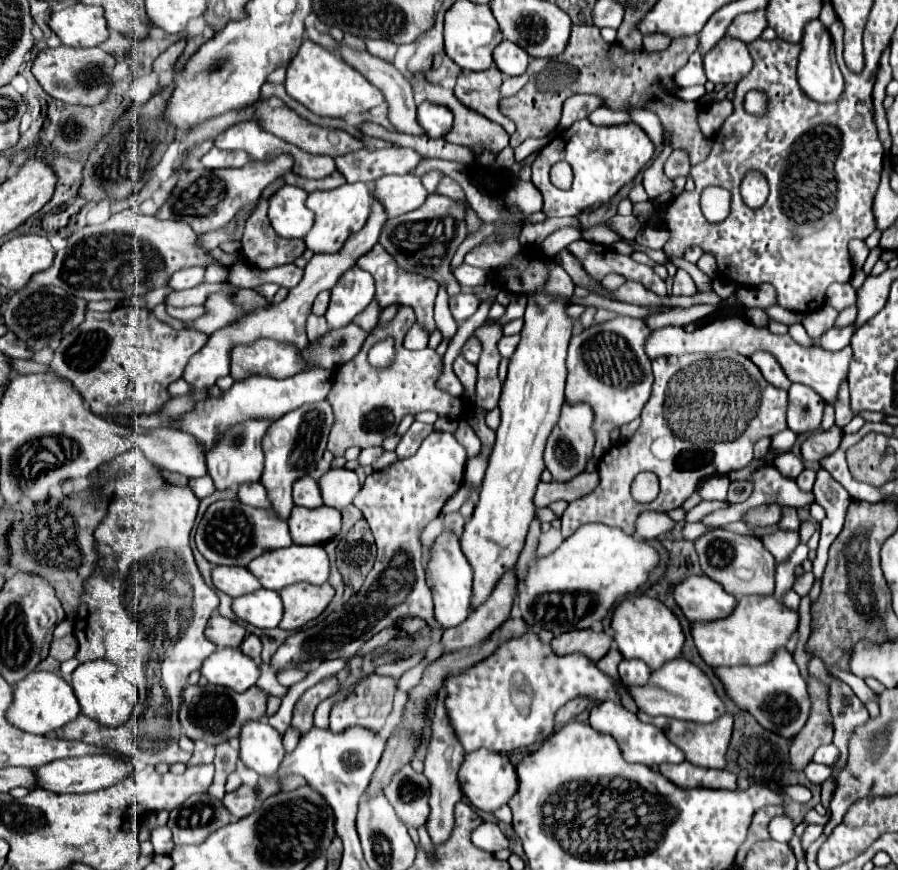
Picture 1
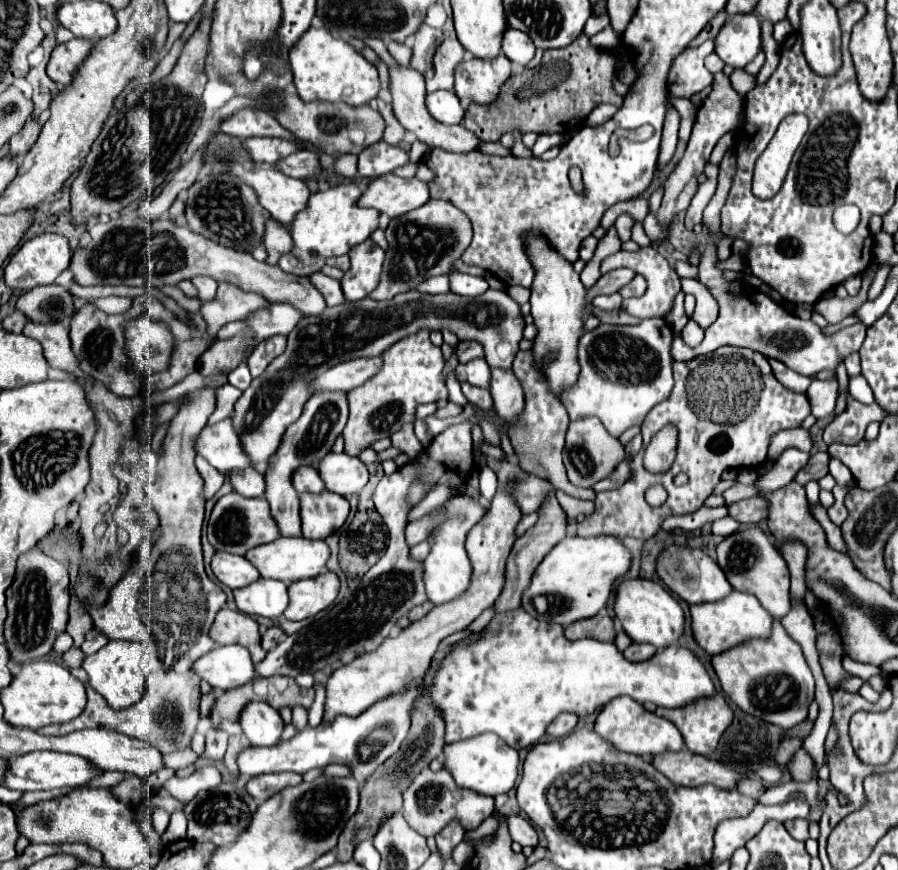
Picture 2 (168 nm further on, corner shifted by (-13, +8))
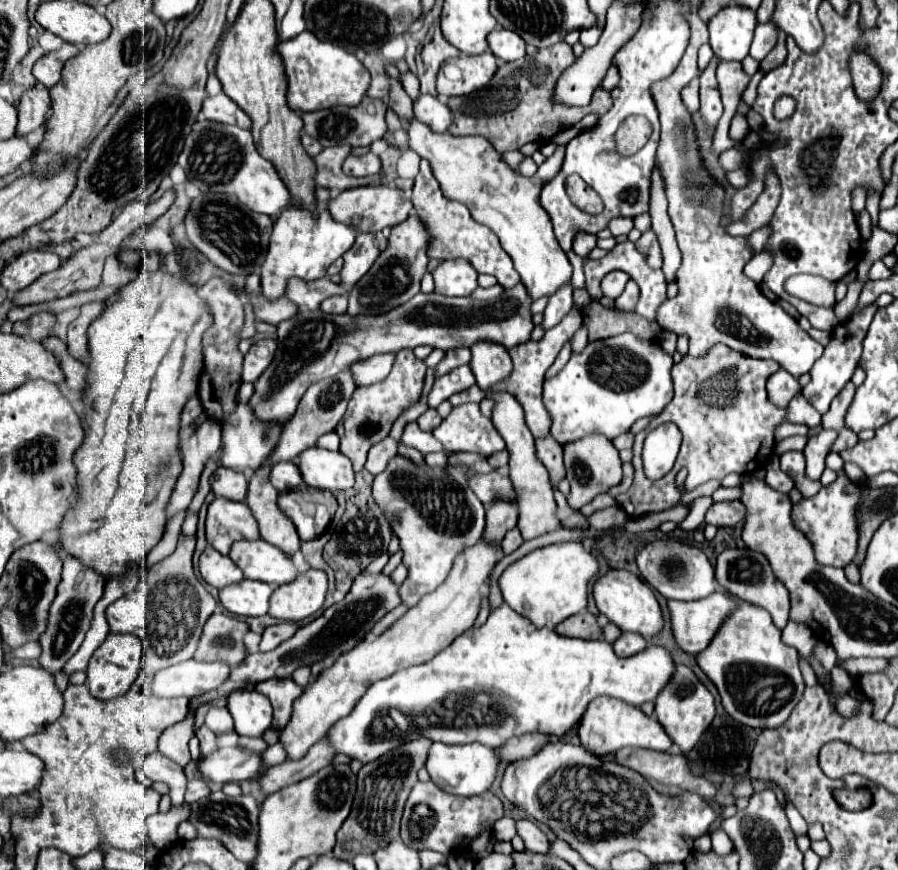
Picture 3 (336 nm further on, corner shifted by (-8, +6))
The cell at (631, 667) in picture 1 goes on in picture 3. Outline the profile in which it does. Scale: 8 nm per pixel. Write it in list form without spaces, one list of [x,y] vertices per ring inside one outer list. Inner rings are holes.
[[[623,632],[623,634],[613,642],[613,650],[615,650],[615,654],[621,656],[621,658],[633,656],[633,654],[637,654],[637,652],[643,650],[643,648],[647,648],[647,642],[645,642],[645,638],[639,636],[639,634],[627,634],[627,632]]]

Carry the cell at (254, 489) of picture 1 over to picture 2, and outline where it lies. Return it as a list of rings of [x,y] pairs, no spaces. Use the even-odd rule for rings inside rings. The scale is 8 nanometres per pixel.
[[[244,468],[244,470],[236,470],[232,476],[232,486],[234,492],[246,496],[246,498],[262,498],[266,492],[266,484],[264,484],[264,476],[254,470],[254,468]]]

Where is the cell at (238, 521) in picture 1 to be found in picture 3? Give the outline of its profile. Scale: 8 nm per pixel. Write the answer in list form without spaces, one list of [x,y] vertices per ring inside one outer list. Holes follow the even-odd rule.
[[[215,498],[207,510],[207,542],[227,554],[237,540],[257,540],[259,526],[251,510],[243,502],[231,502],[227,498]]]

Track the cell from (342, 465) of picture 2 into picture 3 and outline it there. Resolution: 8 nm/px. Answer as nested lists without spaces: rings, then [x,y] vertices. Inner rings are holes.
[[[307,448],[299,454],[297,468],[303,476],[303,482],[313,488],[323,490],[345,490],[355,482],[355,474],[349,458],[341,452],[323,450],[323,448]]]

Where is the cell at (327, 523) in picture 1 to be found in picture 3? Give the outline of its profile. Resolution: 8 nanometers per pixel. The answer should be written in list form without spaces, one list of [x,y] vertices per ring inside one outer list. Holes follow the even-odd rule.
[[[295,488],[281,492],[277,506],[295,524],[301,540],[315,540],[331,522],[337,510],[337,500],[327,490]]]

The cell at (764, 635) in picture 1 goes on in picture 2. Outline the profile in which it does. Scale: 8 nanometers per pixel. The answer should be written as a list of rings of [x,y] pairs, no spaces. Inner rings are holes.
[[[734,590],[732,596],[726,596],[726,600],[690,606],[690,614],[692,614],[694,638],[708,654],[726,652],[730,648],[746,644],[748,640],[754,640],[754,638],[768,638],[772,624],[774,624],[772,614],[760,606],[756,596],[738,592],[738,590]]]

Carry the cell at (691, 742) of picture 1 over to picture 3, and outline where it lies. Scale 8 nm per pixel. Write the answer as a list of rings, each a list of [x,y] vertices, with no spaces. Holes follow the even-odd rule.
[[[675,664],[675,674],[671,676],[671,682],[659,692],[659,698],[655,700],[655,716],[669,734],[669,738],[681,748],[683,754],[687,754],[697,744],[697,740],[707,730],[707,726],[713,722],[715,700],[689,666]]]

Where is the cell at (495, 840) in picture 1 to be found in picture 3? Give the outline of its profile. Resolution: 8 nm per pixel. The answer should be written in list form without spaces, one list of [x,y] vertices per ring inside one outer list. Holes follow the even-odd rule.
[[[519,820],[517,822],[517,832],[523,838],[525,848],[529,852],[541,852],[541,854],[549,852],[551,842],[549,842],[549,838],[545,836],[545,832],[535,822],[531,822],[531,820]]]

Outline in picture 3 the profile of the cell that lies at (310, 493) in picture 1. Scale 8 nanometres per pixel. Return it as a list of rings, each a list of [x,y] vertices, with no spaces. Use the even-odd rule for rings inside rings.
[[[275,462],[269,466],[269,482],[279,490],[291,490],[303,482],[299,468],[293,462]]]

